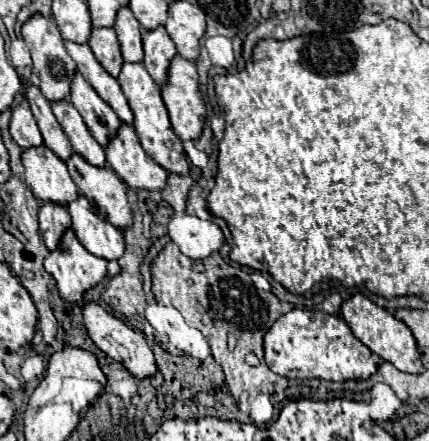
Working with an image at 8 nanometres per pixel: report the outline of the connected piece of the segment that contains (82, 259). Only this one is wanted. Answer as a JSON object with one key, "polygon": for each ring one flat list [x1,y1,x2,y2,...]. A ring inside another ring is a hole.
{"polygon":[[68,229,62,237,62,243,56,251,52,251,46,259,44,259,44,269,56,279,56,287,60,291,60,297,66,301,66,303,78,303,84,293,88,289,92,289,94,285,98,285,104,277,106,277,106,265,108,261,102,259,102,257,96,257,92,253,88,253,82,243,76,239,74,231]]}

